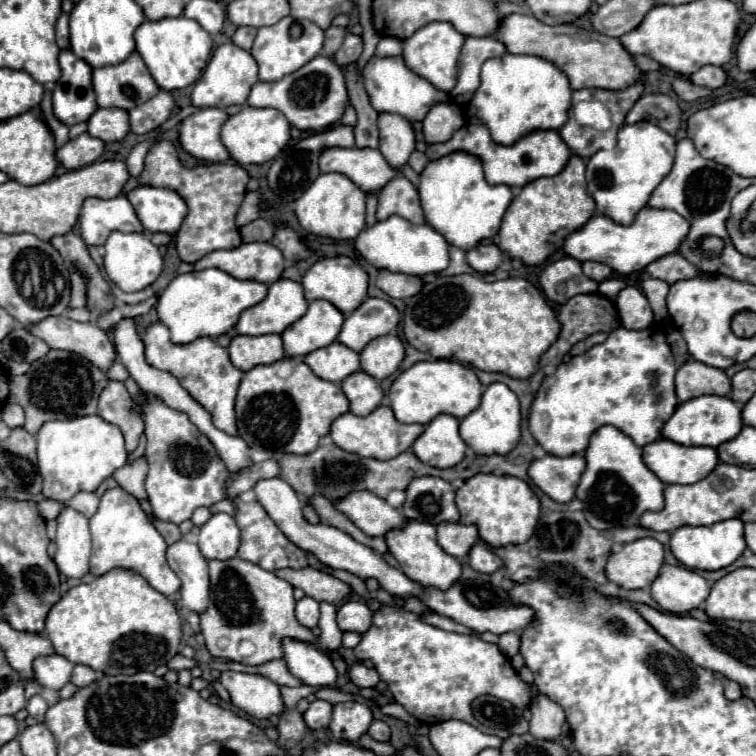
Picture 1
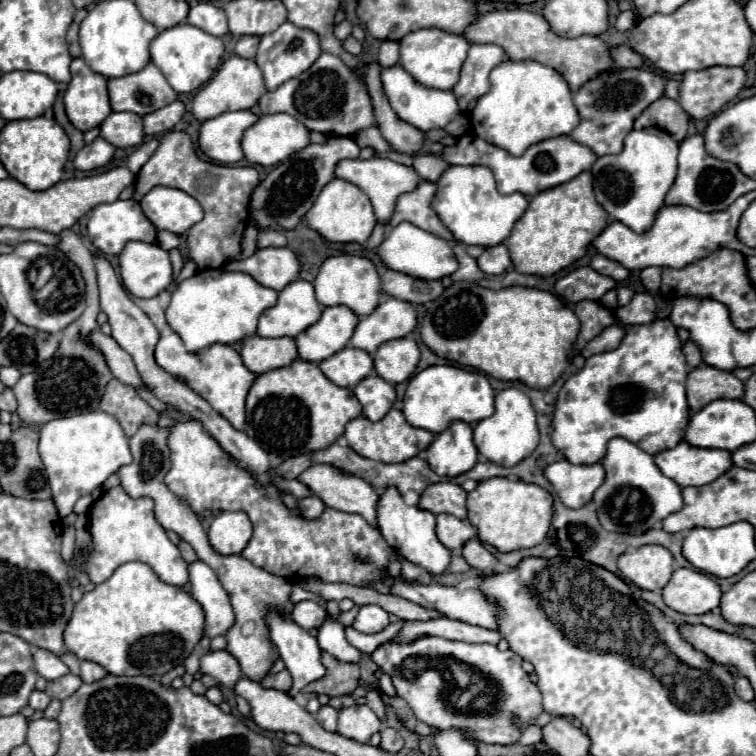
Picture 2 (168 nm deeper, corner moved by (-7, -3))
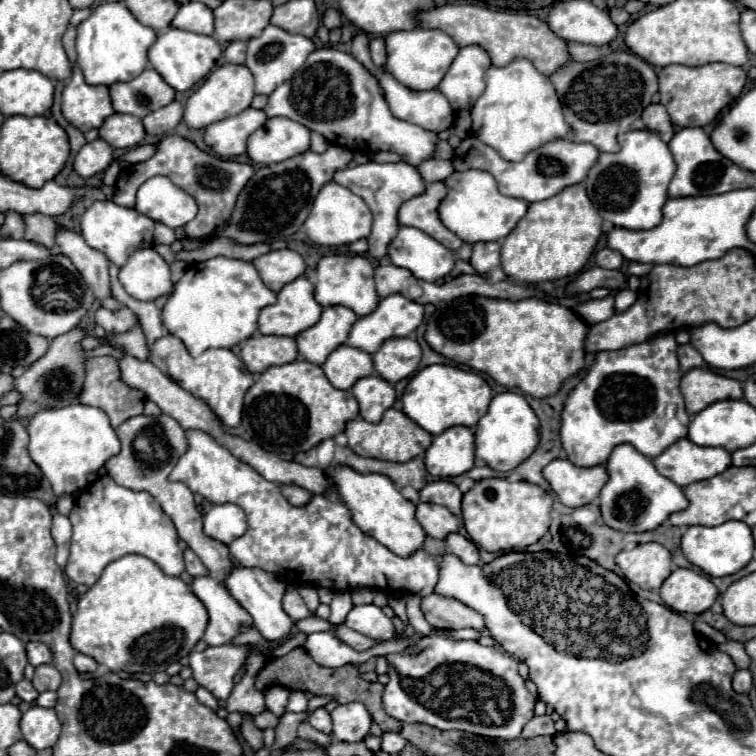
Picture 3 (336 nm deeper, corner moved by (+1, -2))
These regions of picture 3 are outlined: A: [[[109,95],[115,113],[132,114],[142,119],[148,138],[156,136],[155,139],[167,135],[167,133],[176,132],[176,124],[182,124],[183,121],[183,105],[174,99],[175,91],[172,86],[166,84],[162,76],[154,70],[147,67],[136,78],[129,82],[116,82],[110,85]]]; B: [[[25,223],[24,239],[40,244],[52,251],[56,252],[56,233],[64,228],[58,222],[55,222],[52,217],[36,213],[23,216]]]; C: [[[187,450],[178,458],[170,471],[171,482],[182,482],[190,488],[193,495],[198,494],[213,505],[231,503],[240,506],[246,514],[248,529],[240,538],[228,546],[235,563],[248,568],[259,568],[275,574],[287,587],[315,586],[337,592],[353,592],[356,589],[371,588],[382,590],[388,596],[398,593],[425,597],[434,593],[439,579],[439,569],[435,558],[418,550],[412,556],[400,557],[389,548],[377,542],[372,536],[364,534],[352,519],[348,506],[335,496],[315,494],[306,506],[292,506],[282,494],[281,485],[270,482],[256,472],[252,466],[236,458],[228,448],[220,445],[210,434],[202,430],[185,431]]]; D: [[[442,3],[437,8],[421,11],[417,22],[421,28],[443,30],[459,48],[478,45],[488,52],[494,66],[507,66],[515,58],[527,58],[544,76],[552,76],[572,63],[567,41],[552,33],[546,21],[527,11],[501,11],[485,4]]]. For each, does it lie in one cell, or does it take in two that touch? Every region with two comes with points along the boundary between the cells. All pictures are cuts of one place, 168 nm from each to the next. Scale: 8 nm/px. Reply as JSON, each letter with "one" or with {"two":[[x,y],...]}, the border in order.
{"A":{"two":[[174,100],[148,113],[142,119]]},"B":"one","C":"one","D":"one"}

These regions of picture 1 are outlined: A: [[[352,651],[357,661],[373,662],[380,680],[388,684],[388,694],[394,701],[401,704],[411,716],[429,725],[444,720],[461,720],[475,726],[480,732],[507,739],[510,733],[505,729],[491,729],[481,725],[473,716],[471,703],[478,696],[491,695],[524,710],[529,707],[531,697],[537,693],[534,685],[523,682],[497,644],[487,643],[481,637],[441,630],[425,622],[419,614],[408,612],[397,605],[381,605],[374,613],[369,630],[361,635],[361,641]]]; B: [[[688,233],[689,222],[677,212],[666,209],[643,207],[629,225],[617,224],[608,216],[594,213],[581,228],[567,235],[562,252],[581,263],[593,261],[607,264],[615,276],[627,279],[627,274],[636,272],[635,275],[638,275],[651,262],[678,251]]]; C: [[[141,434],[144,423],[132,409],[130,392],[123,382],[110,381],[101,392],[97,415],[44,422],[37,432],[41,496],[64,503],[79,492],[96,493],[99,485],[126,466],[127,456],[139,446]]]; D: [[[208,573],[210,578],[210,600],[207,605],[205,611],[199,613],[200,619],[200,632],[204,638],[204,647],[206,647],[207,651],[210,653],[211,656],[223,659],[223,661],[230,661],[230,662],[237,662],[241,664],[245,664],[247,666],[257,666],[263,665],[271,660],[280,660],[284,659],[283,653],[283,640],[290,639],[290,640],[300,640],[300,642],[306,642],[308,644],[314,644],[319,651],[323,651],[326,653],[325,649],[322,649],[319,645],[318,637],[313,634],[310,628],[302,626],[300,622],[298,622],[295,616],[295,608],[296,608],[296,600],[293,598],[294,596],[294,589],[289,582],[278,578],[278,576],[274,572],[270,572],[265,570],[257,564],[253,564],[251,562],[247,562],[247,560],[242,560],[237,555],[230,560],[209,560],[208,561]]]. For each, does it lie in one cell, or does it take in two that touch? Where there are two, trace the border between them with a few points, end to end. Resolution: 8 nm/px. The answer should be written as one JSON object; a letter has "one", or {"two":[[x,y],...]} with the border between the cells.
{"A":"one","B":"one","C":{"two":[[97,415],[108,423],[112,423],[120,431],[123,437],[123,445],[128,453]]},"D":"one"}

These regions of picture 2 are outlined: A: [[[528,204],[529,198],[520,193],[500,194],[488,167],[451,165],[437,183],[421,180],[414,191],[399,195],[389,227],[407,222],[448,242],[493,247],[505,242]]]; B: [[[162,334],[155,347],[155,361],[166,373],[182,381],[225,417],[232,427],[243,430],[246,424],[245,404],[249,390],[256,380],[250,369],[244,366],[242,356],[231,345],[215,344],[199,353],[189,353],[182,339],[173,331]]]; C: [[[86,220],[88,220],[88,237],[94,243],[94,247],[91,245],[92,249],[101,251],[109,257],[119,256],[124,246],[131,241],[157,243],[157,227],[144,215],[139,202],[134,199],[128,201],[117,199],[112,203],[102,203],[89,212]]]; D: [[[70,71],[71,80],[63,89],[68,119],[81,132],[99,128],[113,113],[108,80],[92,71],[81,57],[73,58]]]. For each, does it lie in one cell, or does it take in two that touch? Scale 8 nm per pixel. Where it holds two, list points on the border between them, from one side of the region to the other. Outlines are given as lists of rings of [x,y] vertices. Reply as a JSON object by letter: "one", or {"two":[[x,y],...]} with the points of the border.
{"A":{"two":[[437,183],[431,206],[437,217],[452,233],[455,241]]},"B":"one","C":"one","D":"one"}

